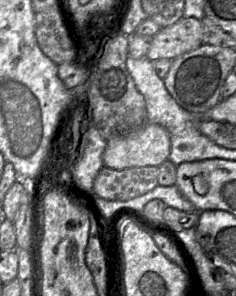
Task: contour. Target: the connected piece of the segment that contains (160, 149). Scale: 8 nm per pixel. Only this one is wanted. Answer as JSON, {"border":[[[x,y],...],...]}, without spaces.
{"border":[[[148,122],[127,135],[109,138],[102,155],[103,165],[115,170],[159,167],[168,160],[170,147],[168,131],[161,125]]]}

